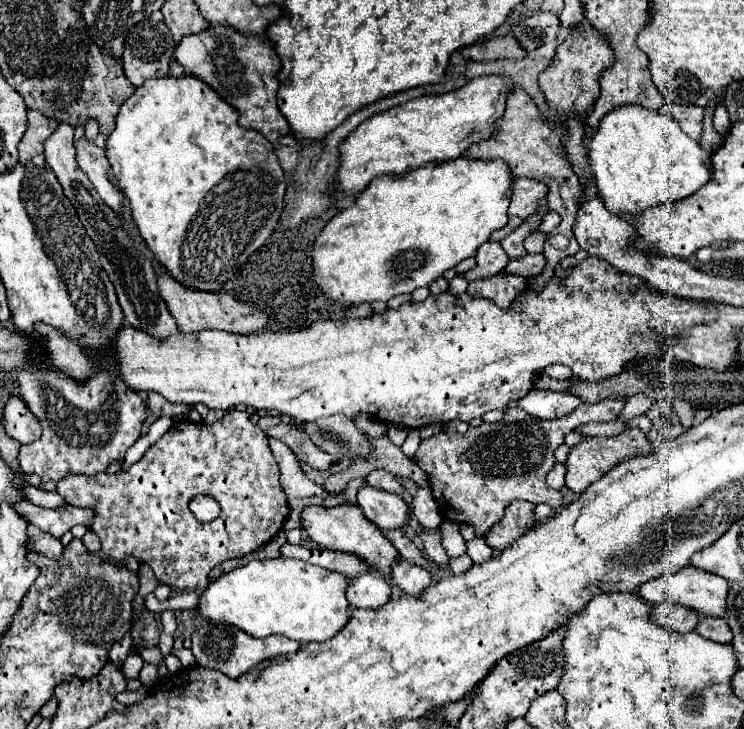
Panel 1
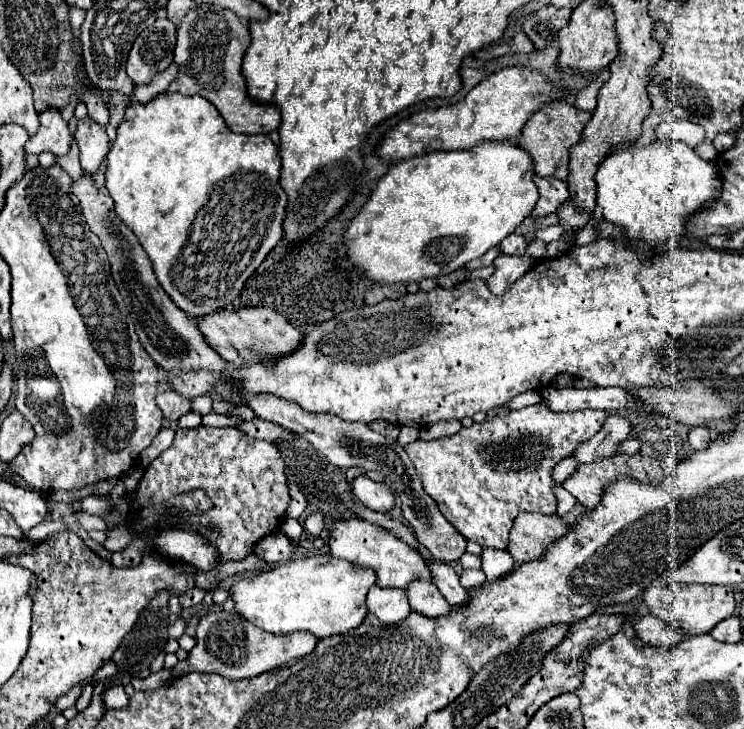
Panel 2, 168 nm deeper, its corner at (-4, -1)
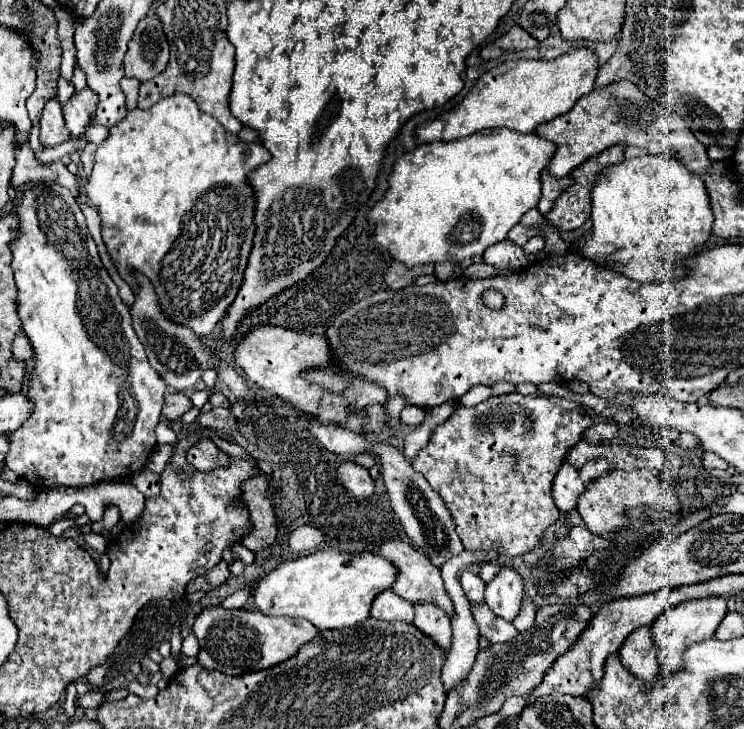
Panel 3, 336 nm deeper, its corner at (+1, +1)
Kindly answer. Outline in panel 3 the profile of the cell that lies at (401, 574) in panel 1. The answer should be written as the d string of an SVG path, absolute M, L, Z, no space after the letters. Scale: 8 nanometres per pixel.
M421 604L415 606L415 626L421 630L425 636L429 636L441 650L451 648L451 620L449 616L433 604Z

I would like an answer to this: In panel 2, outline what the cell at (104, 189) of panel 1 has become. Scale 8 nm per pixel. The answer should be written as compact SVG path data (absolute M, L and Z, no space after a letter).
M82 118L76 130L76 142L80 148L80 164L82 170L88 174L96 174L110 150L110 140L106 130L92 122L90 118Z

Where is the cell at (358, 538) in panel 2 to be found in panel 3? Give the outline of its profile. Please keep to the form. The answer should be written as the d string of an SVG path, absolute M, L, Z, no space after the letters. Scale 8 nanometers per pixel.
M389 540L385 542L377 554L381 554L383 558L391 560L395 566L399 566L399 578L397 578L397 588L393 588L395 594L399 594L401 598L409 600L411 604L423 604L423 602L431 602L435 606L439 606L441 610L445 610L445 614L449 614L449 618L455 616L455 608L453 608L453 602L451 598L447 596L445 588L443 588L443 580L441 580L441 574L439 574L439 568L433 566L421 550L415 550L413 546L409 546L407 542L403 540Z

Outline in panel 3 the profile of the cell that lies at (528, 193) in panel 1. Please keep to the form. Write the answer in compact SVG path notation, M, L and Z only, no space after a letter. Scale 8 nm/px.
M543 172L543 174L541 174L541 180L543 180L543 196L541 196L539 204L537 204L537 210L539 210L541 214L547 214L547 212L553 208L555 200L565 192L565 188L571 186L573 178L569 178L569 176L565 176L565 178L555 178L555 176L551 176L549 172Z

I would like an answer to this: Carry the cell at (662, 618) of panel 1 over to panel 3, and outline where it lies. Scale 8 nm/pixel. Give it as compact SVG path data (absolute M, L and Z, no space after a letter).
M639 628L627 636L619 650L621 664L643 682L643 690L651 690L657 682L657 650L649 628Z

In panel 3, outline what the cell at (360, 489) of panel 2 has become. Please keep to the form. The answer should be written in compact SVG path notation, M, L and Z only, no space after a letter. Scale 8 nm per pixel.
M351 460L341 462L341 466L337 468L337 476L339 476L341 484L349 492L353 492L357 498L369 498L375 490L375 482L369 476L369 472Z

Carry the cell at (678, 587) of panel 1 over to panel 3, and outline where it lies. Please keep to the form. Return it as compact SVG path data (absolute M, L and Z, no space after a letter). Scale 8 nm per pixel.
M703 598L703 600L691 600L683 602L655 618L651 626L653 642L657 646L657 660L659 660L659 672L667 678L671 674L677 674L683 668L683 650L687 650L691 644L713 638L715 630L719 628L719 622L727 614L727 602L725 598Z

